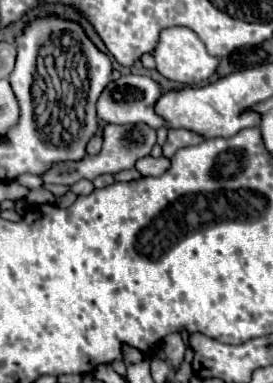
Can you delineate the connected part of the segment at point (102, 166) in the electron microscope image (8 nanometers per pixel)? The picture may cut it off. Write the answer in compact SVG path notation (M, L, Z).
M109 124L105 130L103 130L103 148L97 156L87 156L79 162L59 162L59 164L53 164L53 168L43 176L45 184L75 184L83 178L87 180L95 180L97 176L101 174L117 174L121 170L131 170L135 168L135 162L139 158L145 158L149 156L151 148L155 146L157 138L155 138L155 130L149 128L147 124L135 124L135 126L115 126L115 124Z

